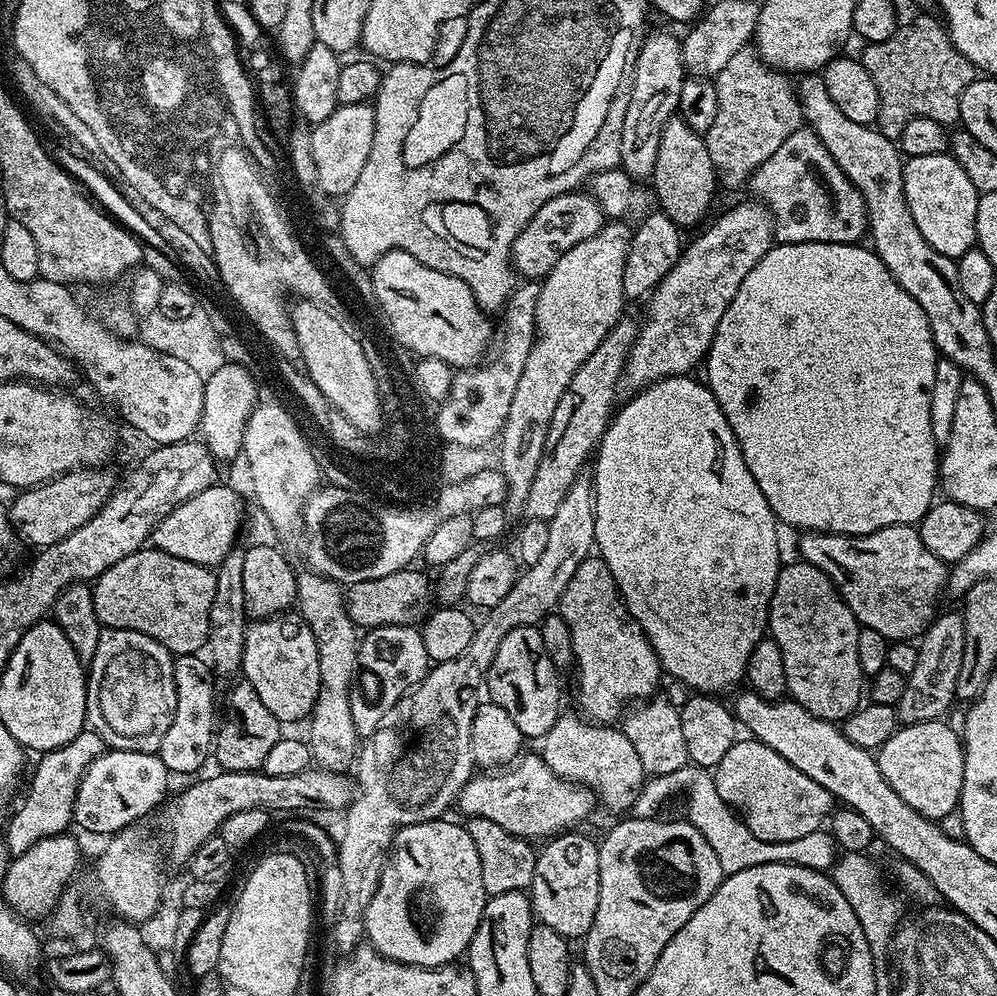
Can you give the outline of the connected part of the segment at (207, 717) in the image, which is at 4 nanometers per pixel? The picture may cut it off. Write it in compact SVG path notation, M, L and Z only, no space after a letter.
M203 655L176 656L172 665L178 706L174 706L174 722L170 722L170 730L166 730L166 735L162 738L158 755L168 767L169 773L181 772L182 775L188 776L210 760L210 753L214 748L214 725L218 720L214 696L217 681L214 679L211 663Z

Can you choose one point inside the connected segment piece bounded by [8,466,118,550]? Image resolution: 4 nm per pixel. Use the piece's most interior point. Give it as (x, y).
(43, 515)

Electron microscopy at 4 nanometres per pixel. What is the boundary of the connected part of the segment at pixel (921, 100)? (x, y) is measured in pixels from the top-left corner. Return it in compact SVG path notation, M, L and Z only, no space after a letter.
M920 14L909 24L901 23L886 42L865 43L862 62L874 78L880 103L878 127L883 136L899 141L910 118L934 118L945 126L955 125L960 118L962 90L977 79L977 69L957 50L948 37L947 27L932 14Z

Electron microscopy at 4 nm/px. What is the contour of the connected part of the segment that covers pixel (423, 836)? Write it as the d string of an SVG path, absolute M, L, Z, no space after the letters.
M448 818L422 822L414 826L400 829L400 833L392 840L392 850L388 854L388 863L382 870L382 878L378 882L378 890L374 890L374 898L370 898L370 906L366 906L364 919L364 935L367 943L386 958L397 960L403 964L413 964L419 968L442 968L460 959L467 953L470 942L480 925L484 906L488 903L488 895L482 886L482 862L478 862L478 850L474 850L474 842L470 839L467 827L463 823L451 824Z

